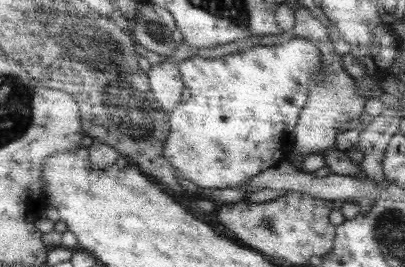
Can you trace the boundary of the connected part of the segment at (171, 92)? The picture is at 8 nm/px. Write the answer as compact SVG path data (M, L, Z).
M169 60L155 64L151 66L147 77L153 98L161 111L169 115L182 103L182 91L185 88L177 64Z

